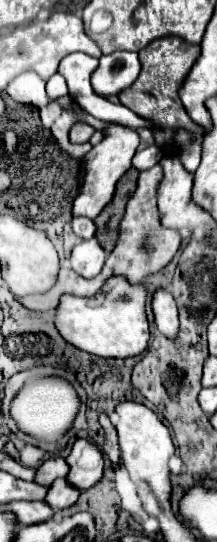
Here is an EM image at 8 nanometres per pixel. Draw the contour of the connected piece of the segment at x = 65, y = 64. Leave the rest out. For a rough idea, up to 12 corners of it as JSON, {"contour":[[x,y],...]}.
{"contour":[[66,56],[58,72],[72,100],[94,118],[128,128],[154,130],[152,122],[92,90],[98,60]]}

